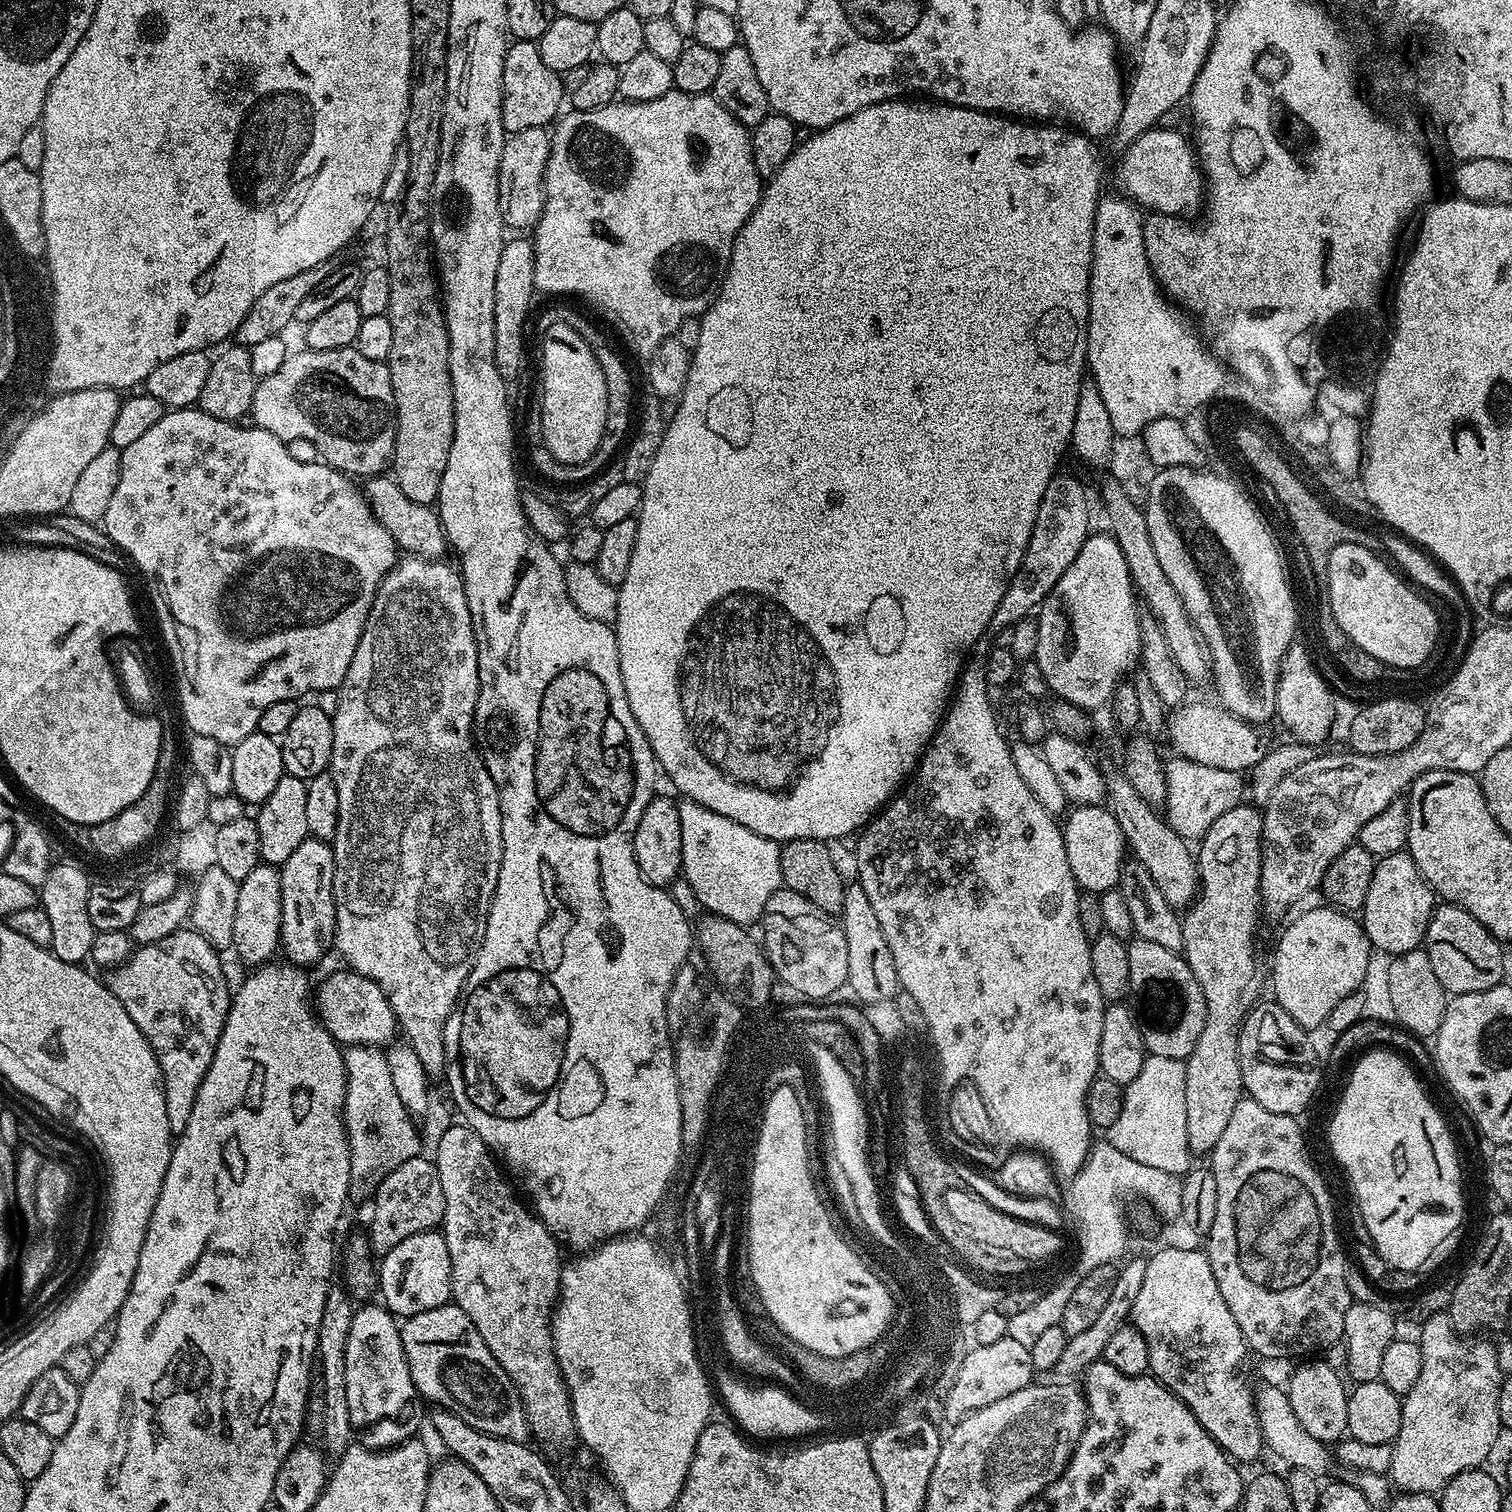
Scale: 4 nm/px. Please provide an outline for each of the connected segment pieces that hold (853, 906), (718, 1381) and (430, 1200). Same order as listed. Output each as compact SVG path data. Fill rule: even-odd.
M852 882L844 890L844 911L842 927L846 938L846 966L848 967L848 984L861 1001L869 1000L876 1004L879 1000L891 1001L900 988L900 980L896 976L894 954L890 954L890 946L886 942L886 934L882 934L882 926L874 914L874 906L870 906L870 898L866 898L866 890L862 890L859 882Z
M725 1366L717 1376L714 1376L714 1388L724 1399L728 1412L733 1416L735 1427L745 1437L755 1438L760 1442L792 1442L795 1436L808 1436L823 1426L824 1420L815 1407L808 1407L801 1400L779 1386L760 1386L749 1382L736 1368ZM736 1419L736 1420L735 1420ZM757 1436L757 1437L756 1437ZM784 1439L784 1440L780 1440Z
M418 1154L404 1159L401 1159L401 1164L381 1182L374 1198L368 1241L373 1253L378 1256L383 1256L394 1246L398 1246L402 1238L439 1229L444 1222L444 1199L435 1163Z

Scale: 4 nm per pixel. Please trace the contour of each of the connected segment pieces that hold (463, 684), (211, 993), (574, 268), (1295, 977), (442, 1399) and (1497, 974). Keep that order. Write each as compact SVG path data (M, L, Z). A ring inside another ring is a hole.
M405 555L397 559L396 565L390 569L384 579L380 581L376 597L372 603L370 614L364 623L364 629L358 642L358 650L354 650L354 658L348 667L348 673L343 684L338 691L340 700L336 703L335 712L331 713L332 718L332 763L330 765L330 775L338 786L338 830L336 837L330 842L336 869L334 870L334 882L332 883L332 893L336 899L336 938L334 941L335 951L340 951L340 956L345 960L347 967L353 972L362 974L374 982L386 994L390 1006L393 1008L393 1014L396 1015L396 1022L399 1031L405 1032L406 1043L413 1048L414 1053L418 1054L418 1059L425 1068L425 1074L428 1078L434 1076L443 1077L446 1072L446 1046L444 1045L444 1031L446 1022L450 1014L456 1010L456 1005L464 991L464 983L468 980L468 975L476 959L476 954L480 950L480 942L484 938L486 922L488 921L488 911L492 905L492 899L498 886L498 874L500 873L500 863L502 862L502 814L500 813L500 799L494 778L490 778L488 767L484 764L484 757L480 755L477 745L474 743L474 725L472 716L476 713L476 703L478 702L478 690L480 689L480 679L478 678L478 650L476 649L476 629L472 627L472 615L470 606L466 602L464 593L464 581L460 579L459 571L448 564L444 564L443 559L426 560L423 556Z
M183 926L155 944L139 945L124 963L117 964L107 973L108 989L114 998L118 998L118 1002L122 1002L122 1006L126 1006L126 1014L134 1018L134 1026L142 1030L158 1058L160 1077L164 1080L166 1118L174 1134L184 1132L190 1122L194 1098L206 1078L206 1070L210 1070L214 1050L228 1017L230 988L228 992L228 980L224 977L220 956L221 953L213 948L201 932L191 926Z
M671 91L662 94L662 98L654 98L654 102L613 102L602 106L598 110L590 110L589 112L569 111L567 114L559 117L558 123L555 125L554 131L551 133L550 139L552 149L548 155L548 165L544 171L544 209L539 220L534 225L534 233L531 237L532 249L534 250L534 282L536 283L536 292L549 292L552 296L581 296L584 300L589 300L596 308L601 308L604 312L609 312L618 323L624 327L624 332L628 335L628 344L643 358L651 358L658 350L658 346L662 346L664 340L671 340L679 333L682 322L686 322L686 318L691 316L701 317L708 308L716 300L720 287L724 284L724 276L728 272L730 266L730 258L732 257L732 247L736 241L736 235L742 230L744 223L750 218L750 214L754 214L754 210L758 206L762 195L762 178L758 174L758 170L754 166L754 158L752 157L752 138L749 129L738 122L738 118L734 118L734 114L730 114L730 110L726 110L726 106L721 104L715 96L699 92L698 94L690 94L689 92Z
M1331 906L1323 907L1302 913L1281 934L1276 953L1272 956L1275 1003L1305 1030L1323 1025L1330 1010L1334 1010L1346 994L1361 987L1360 983L1368 972L1368 963L1374 957L1374 949L1364 933L1363 923L1355 915Z
M449 1302L407 1317L400 1324L400 1337L417 1397L425 1396L432 1406L458 1414L474 1430L507 1440L529 1439L526 1410L514 1382L457 1304Z
M1444 902L1433 910L1422 948L1428 953L1438 982L1442 982L1445 992L1452 996L1474 994L1505 983L1505 945L1493 938L1474 914L1462 910L1457 904Z

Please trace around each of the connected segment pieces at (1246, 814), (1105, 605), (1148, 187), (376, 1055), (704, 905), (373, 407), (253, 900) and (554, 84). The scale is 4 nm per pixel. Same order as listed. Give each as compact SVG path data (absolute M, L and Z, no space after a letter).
M1242 802L1236 808L1226 810L1226 814L1216 819L1214 826L1210 826L1208 833L1199 841L1198 895L1182 916L1182 955L1194 978L1198 978L1198 986L1202 986L1202 994L1208 1007L1202 1038L1198 1038L1198 1046L1194 1046L1185 1063L1186 1142L1189 1143L1192 1154L1212 1153L1214 1146L1218 1146L1218 1138L1222 1138L1223 1132L1226 1131L1230 1113L1245 1095L1240 1069L1240 1028L1244 1025L1248 1013L1261 999L1260 964L1256 961L1256 927L1259 926L1260 920L1262 921L1260 842L1263 825L1261 809L1251 808L1248 802Z
M1092 534L1089 535L1085 544L1082 546L1070 564L1065 573L1058 578L1057 584L1050 590L1048 596L1045 598L1043 604L1038 608L1038 642L1037 650L1034 659L1038 666L1041 667L1041 672L1044 675L1045 681L1048 683L1049 689L1059 699L1069 700L1071 704L1077 704L1080 708L1085 710L1093 710L1092 708L1100 708L1109 703L1115 694L1115 688L1120 684L1141 663L1140 661L1140 621L1141 613L1136 613L1136 602L1138 604L1138 596L1134 591L1132 582L1132 575L1126 566L1126 558L1122 554L1122 550L1118 546L1118 542L1111 534Z
M1155 126L1145 133L1142 133L1136 141L1128 148L1123 149L1120 165L1116 168L1116 184L1121 193L1127 199L1135 202L1141 209L1153 208L1164 216L1180 216L1181 214L1192 212L1201 207L1202 201L1206 196L1206 181L1204 173L1200 167L1198 153L1194 147L1193 141L1188 140L1180 132L1175 132L1172 128L1162 128Z
M352 1046L344 1052L344 1069L346 1070L346 1098L344 1099L344 1129L348 1132L348 1145L352 1151L353 1161L388 1160L391 1156L399 1157L407 1153L412 1143L418 1140L418 1128L411 1113L402 1104L394 1090L393 1079L387 1065L385 1053L379 1048Z
M684 798L679 801L682 818L682 876L693 887L694 894L700 900L701 909L713 916L721 916L730 922L743 926L751 926L764 915L766 902L772 895L780 891L780 850L777 841L766 838L762 834L754 834L746 826L734 822L730 818L722 818L722 814L714 814L706 810L698 802Z
M355 347L303 351L293 351L286 362L282 362L282 370L263 377L257 383L250 413L251 423L285 442L306 438L316 447L317 457L323 463L349 477L381 475L389 467L396 445L396 409L392 403L392 383L387 363L366 358Z
M261 862L238 881L238 906L234 910L234 934L231 951L244 964L259 966L269 963L280 948L282 922L282 886L280 868Z
M535 40L509 43L506 62L502 66L502 122L505 133L551 125L561 115L560 103L563 100L565 103L566 87L561 73L550 70L550 66L542 62L539 43Z

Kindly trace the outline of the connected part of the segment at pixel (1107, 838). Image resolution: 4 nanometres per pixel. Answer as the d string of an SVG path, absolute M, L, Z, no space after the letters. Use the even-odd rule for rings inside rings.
M1100 804L1073 807L1063 817L1062 831L1066 858L1077 885L1088 894L1113 891L1120 883L1120 872L1126 863L1126 845L1122 827L1110 809Z

